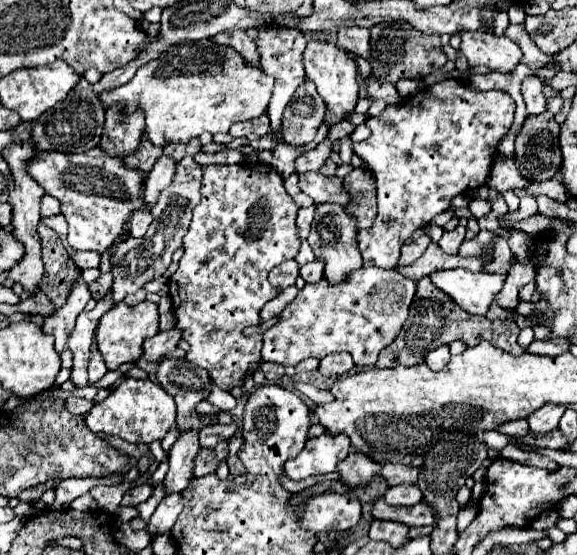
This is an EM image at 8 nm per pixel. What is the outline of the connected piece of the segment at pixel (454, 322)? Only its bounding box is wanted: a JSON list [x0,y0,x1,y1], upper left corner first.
[376,277,526,369]

